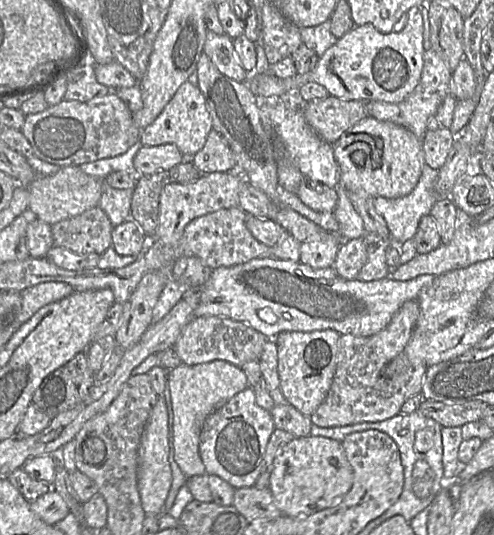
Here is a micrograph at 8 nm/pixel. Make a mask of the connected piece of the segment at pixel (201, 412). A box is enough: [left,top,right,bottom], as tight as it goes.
[167,360,249,478]

